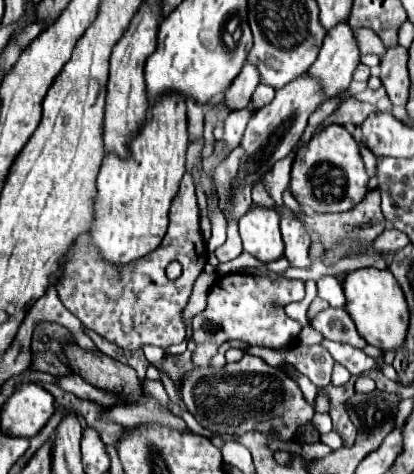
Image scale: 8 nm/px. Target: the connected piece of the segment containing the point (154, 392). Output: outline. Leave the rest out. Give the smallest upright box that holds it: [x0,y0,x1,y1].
[142,379,168,403]

